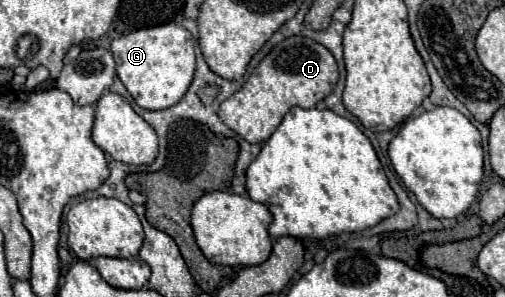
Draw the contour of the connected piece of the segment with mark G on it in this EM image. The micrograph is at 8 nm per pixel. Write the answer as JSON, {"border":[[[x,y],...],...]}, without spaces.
{"border":[[[166,23],[158,27],[138,29],[114,39],[110,51],[114,55],[116,73],[120,81],[134,97],[136,105],[142,109],[152,111],[168,109],[176,105],[190,87],[196,57],[194,57],[194,39],[184,27]]]}

